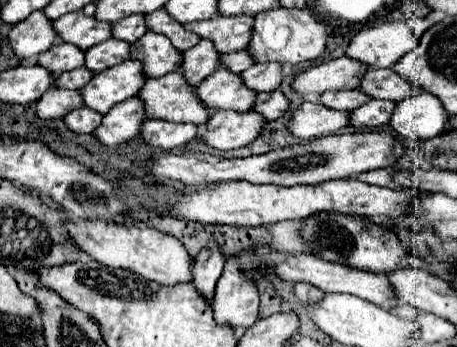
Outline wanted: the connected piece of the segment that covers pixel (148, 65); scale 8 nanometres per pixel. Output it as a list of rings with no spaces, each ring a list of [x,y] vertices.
[[[147,31],[141,39],[133,43],[131,59],[139,59],[143,63],[143,71],[147,77],[163,77],[181,67],[183,53],[175,51],[165,35],[155,35],[153,31]]]

